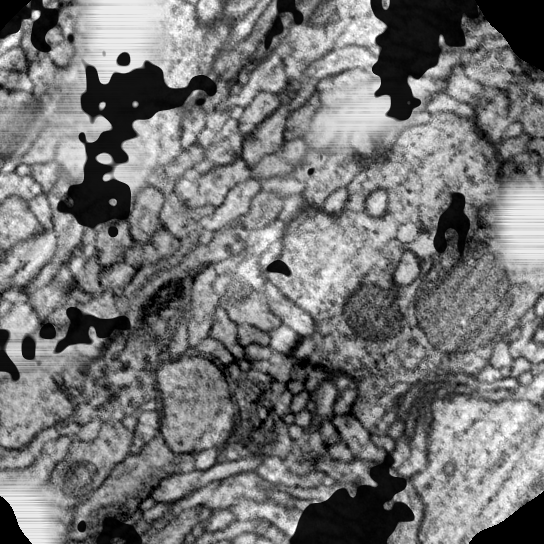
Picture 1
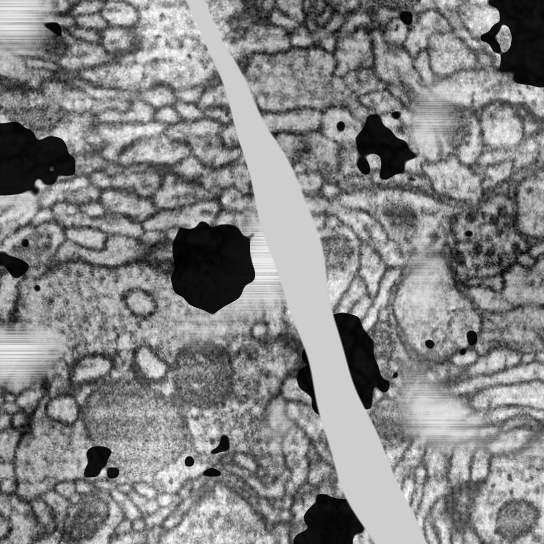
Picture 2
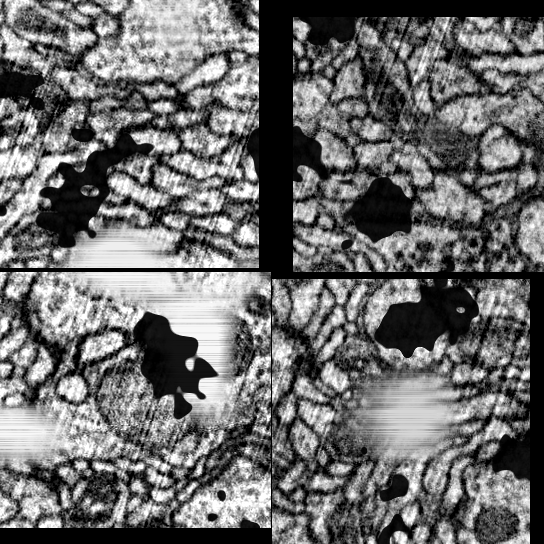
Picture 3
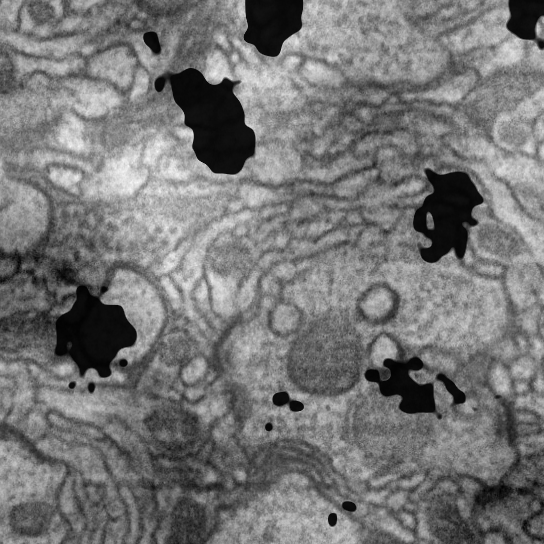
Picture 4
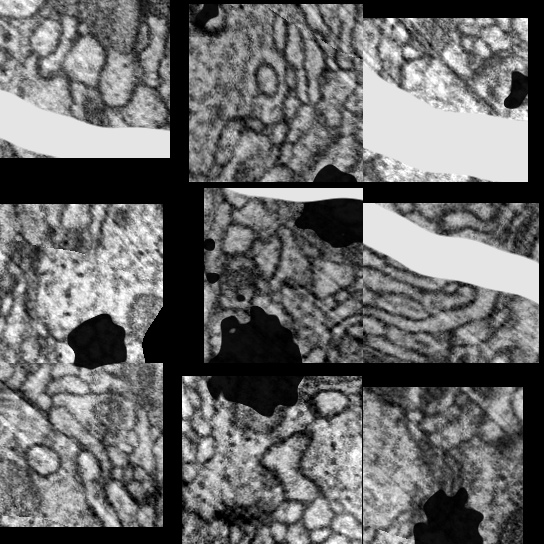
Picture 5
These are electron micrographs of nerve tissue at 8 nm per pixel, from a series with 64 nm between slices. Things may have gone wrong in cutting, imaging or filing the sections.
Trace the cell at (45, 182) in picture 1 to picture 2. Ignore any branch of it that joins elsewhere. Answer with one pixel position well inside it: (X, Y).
(396, 30)

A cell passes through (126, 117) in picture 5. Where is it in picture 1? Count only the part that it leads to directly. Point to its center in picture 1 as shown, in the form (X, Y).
(13, 224)

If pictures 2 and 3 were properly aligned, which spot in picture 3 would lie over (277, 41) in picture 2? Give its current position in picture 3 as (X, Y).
(250, 43)

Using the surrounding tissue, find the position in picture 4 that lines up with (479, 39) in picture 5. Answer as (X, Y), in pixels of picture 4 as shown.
(49, 289)

